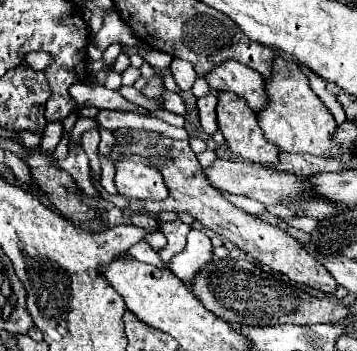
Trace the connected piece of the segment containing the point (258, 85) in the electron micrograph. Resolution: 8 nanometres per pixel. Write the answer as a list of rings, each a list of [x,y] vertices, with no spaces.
[[[227,61],[227,65],[219,65],[219,69],[213,69],[207,75],[207,83],[213,91],[229,91],[245,99],[255,113],[261,113],[269,105],[263,77],[259,77],[259,73],[255,73],[253,69],[239,65],[237,61]]]

